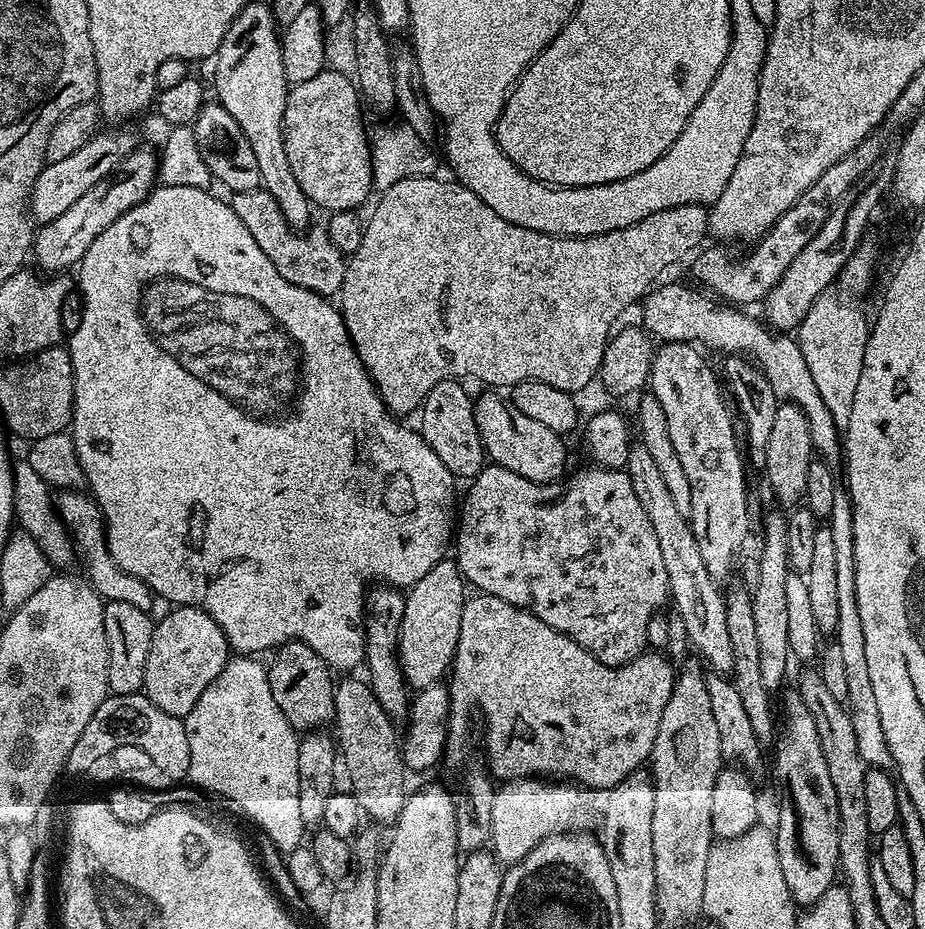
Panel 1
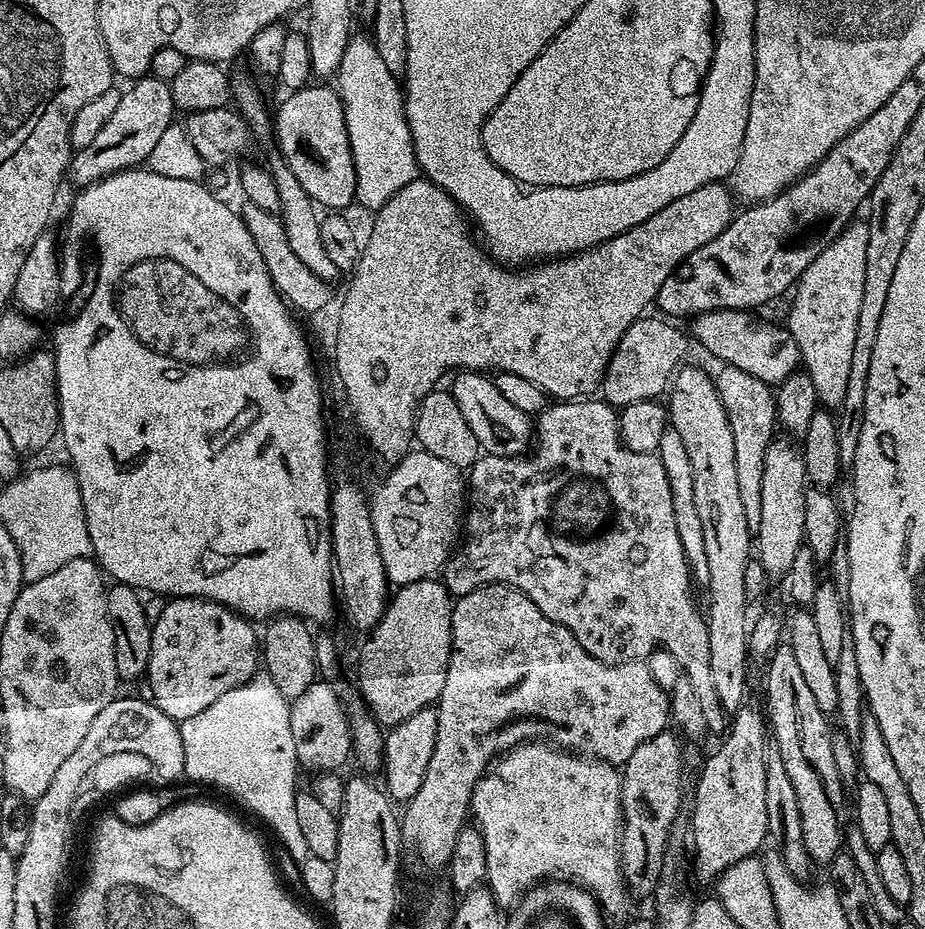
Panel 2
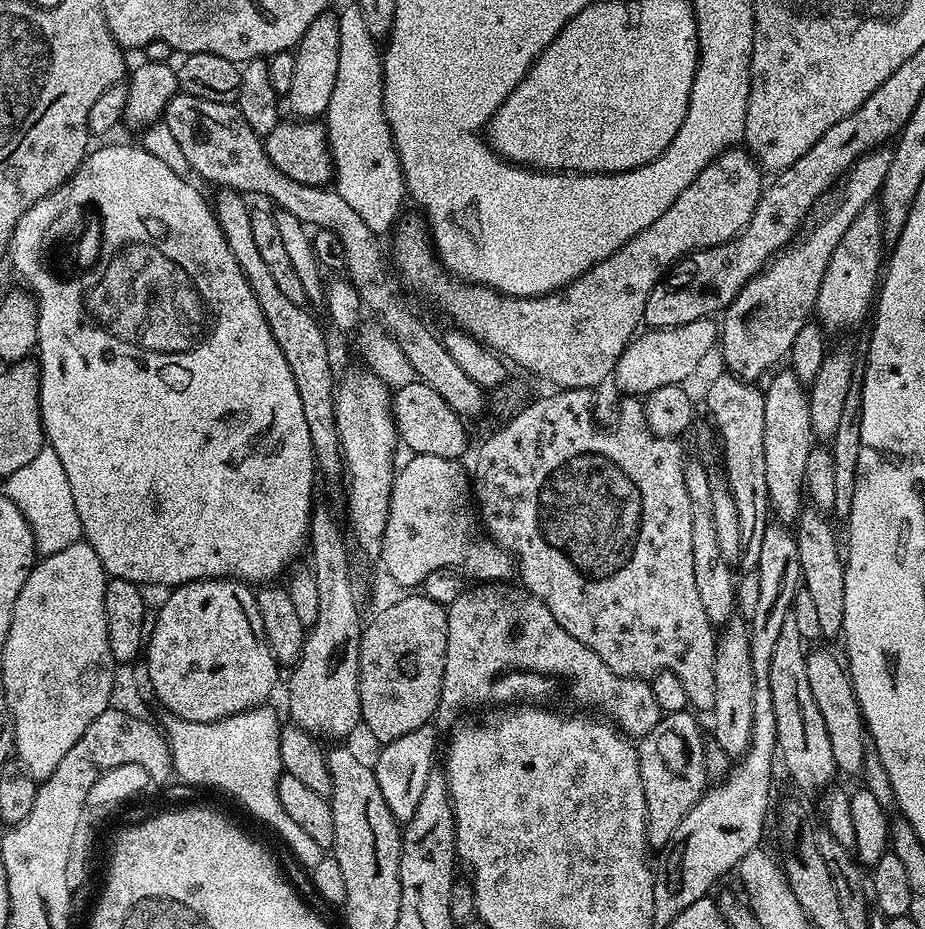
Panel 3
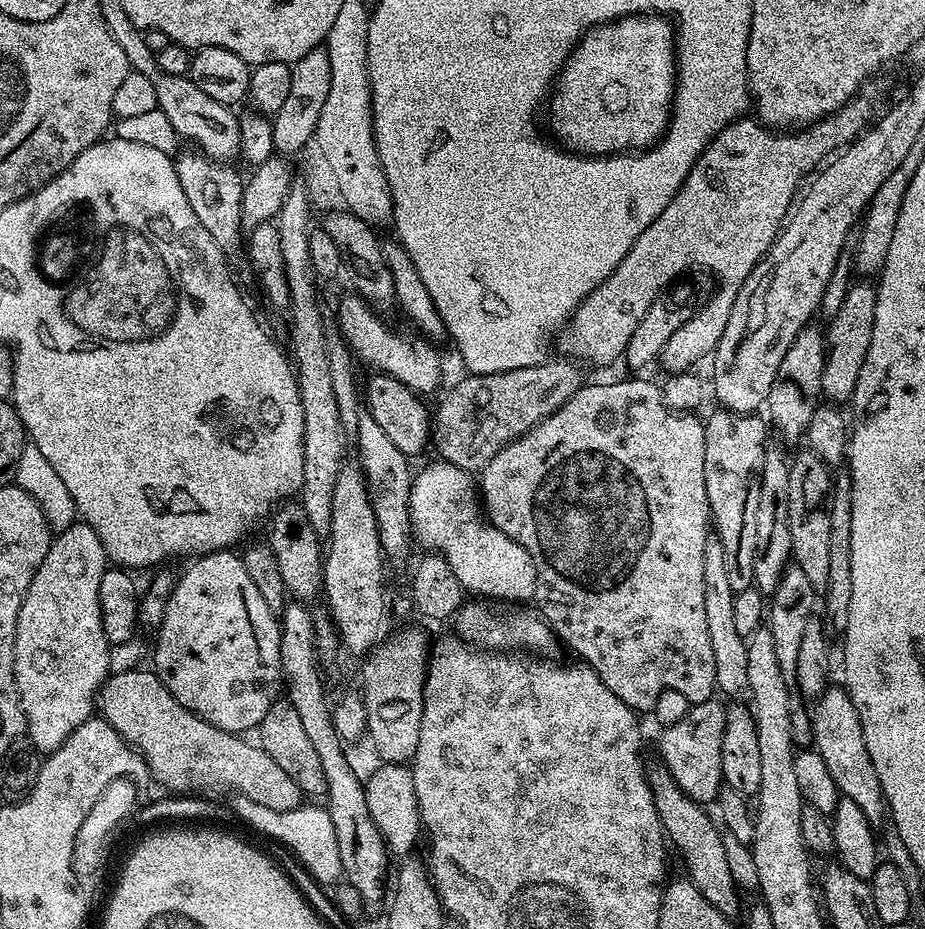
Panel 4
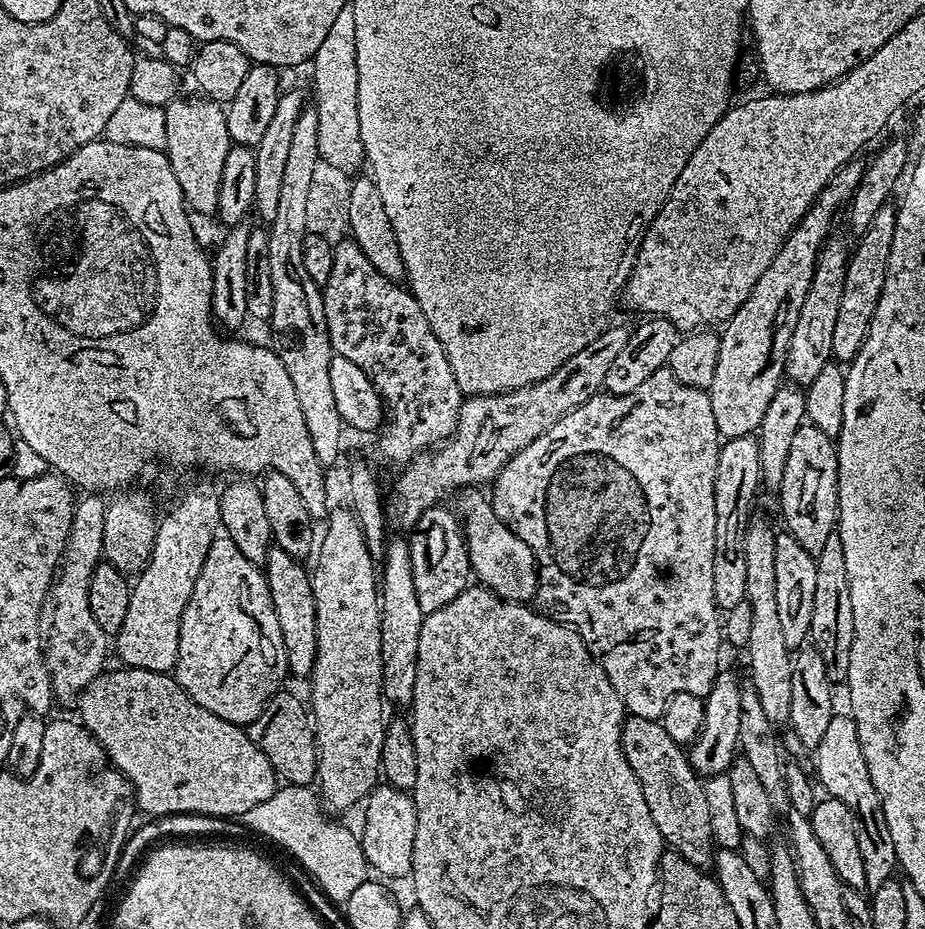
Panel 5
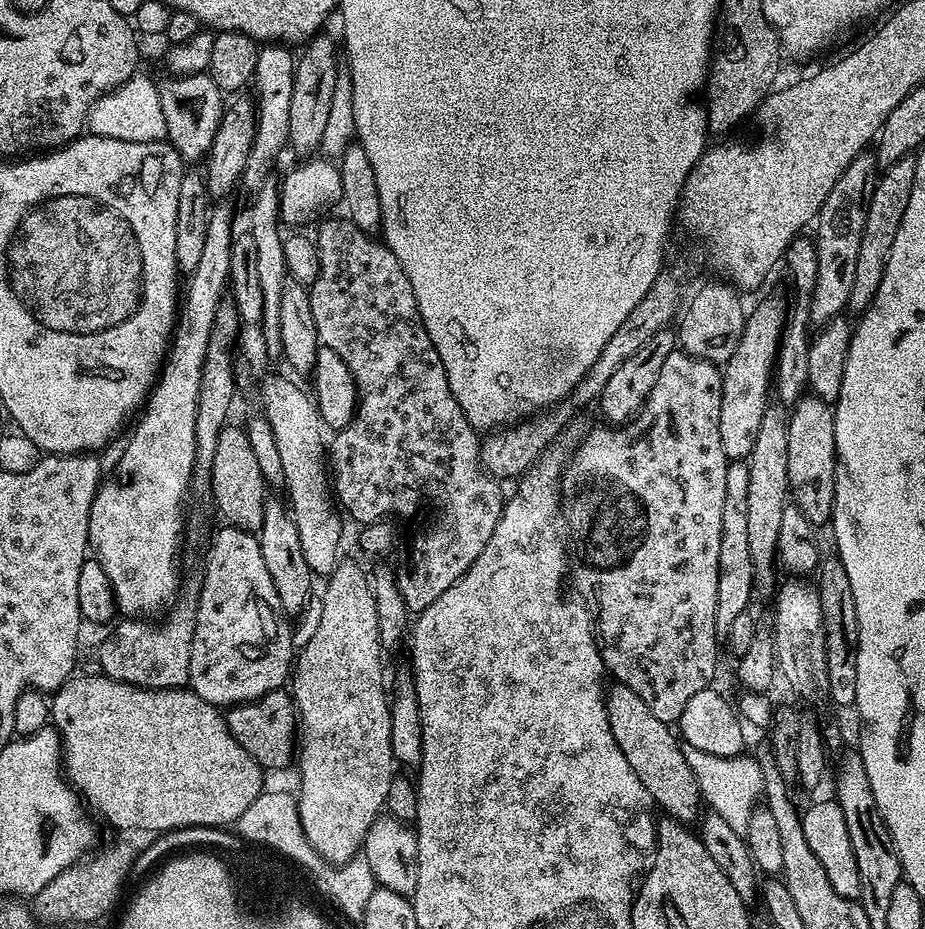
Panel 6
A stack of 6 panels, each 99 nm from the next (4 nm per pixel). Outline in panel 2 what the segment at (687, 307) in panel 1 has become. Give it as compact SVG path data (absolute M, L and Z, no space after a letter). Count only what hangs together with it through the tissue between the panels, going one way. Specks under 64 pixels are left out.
M723 308L702 312L691 317L692 332L695 339L710 355L724 366L738 370L746 370L746 374L754 374L763 384L779 386L792 372L801 367L800 351L787 327L776 324L759 324L753 313L739 308Z

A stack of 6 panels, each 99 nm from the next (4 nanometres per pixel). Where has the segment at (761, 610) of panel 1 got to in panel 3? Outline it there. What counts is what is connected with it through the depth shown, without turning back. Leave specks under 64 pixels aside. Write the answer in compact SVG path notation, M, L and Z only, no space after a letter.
M791 370L779 372L771 377L773 380L764 392L766 430L762 433L762 450L766 457L766 490L771 513L779 523L792 526L806 504L806 458L810 458L814 437L807 391Z

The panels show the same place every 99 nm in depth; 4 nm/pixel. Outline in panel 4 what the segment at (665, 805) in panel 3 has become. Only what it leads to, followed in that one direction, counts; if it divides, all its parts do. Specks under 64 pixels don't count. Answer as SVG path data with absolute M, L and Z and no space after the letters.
M713 698L694 704L678 722L667 725L660 736L659 763L667 768L674 782L692 800L708 806L716 799L720 785L724 783L722 774L722 730L726 722L725 705Z

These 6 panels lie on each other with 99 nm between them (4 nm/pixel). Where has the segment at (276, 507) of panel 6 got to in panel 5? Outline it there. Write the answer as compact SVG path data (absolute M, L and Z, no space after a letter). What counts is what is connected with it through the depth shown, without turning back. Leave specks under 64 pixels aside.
M274 546L264 560L262 571L268 580L270 602L274 602L274 614L278 618L278 626L282 629L282 646L286 650L286 662L289 673L294 677L311 677L312 667L316 661L318 650L318 618L314 606L314 590L309 569L303 568L299 559L291 557L286 550Z

